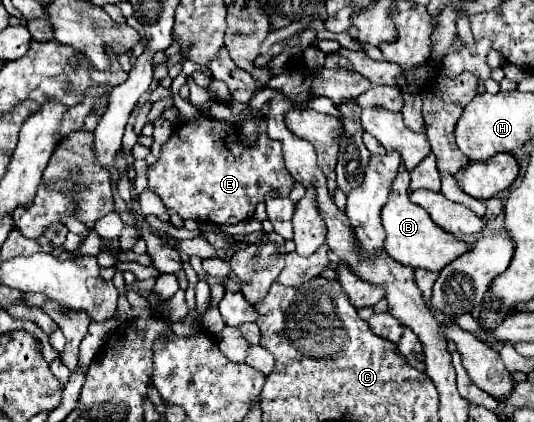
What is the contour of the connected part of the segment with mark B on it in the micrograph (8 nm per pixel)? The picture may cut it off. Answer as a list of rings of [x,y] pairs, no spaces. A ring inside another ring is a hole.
[[[402,163],[398,169],[398,175],[394,179],[388,203],[382,209],[382,225],[386,231],[384,249],[392,259],[396,259],[402,265],[408,265],[414,269],[422,267],[428,271],[442,271],[452,259],[456,259],[464,251],[468,251],[470,245],[456,239],[452,233],[440,229],[420,205],[414,205],[408,199],[408,195],[410,195],[410,175]]]

